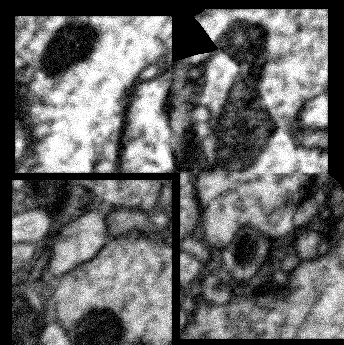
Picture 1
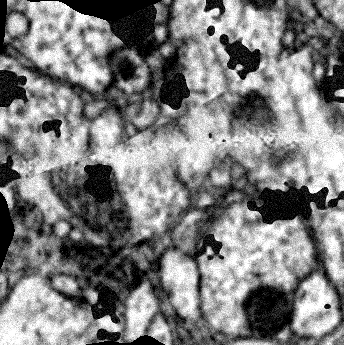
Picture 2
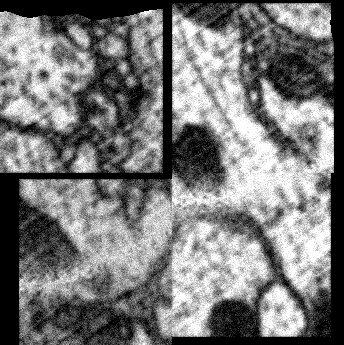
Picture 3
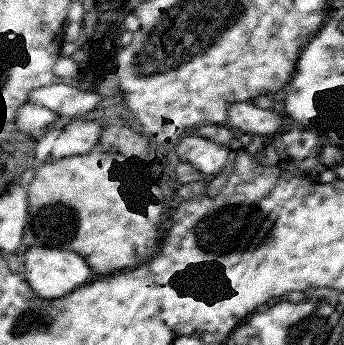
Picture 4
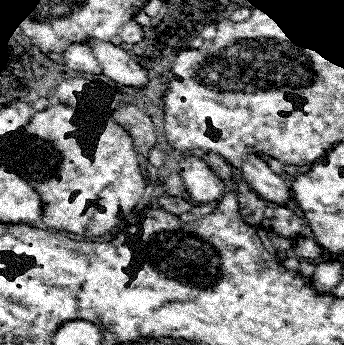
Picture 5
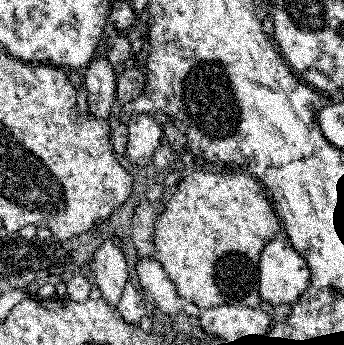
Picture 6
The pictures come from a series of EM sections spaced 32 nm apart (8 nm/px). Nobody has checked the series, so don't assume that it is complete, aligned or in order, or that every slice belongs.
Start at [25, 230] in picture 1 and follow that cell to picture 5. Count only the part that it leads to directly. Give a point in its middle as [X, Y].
[115, 64]

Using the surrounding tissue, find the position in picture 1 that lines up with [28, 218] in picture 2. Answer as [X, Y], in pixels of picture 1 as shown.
[193, 82]

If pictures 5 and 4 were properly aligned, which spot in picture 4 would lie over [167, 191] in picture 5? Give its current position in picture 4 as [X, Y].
[182, 182]

